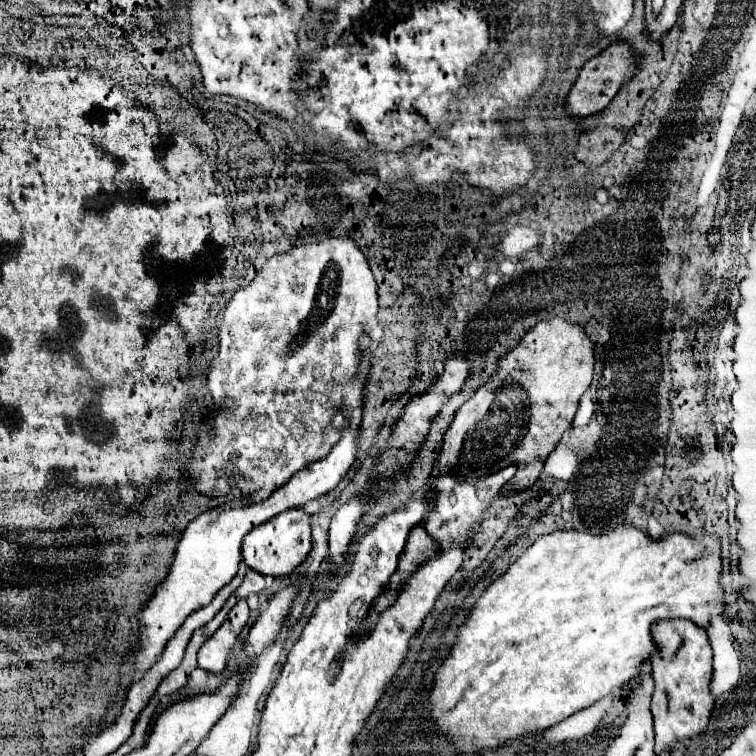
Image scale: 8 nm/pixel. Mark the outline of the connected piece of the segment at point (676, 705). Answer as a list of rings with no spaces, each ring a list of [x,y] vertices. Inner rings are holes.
[[[664,620],[654,622],[652,638],[658,650],[650,656],[652,678],[656,682],[652,696],[652,716],[656,730],[656,754],[672,748],[678,740],[700,734],[710,720],[714,698],[710,694],[712,680],[712,648],[706,630],[694,622]]]

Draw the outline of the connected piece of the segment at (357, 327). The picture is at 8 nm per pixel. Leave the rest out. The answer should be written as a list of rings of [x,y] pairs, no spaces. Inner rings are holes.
[[[334,236],[316,244],[306,244],[306,246],[298,246],[290,252],[272,256],[262,270],[256,274],[256,278],[240,288],[232,300],[228,302],[220,328],[218,328],[218,338],[220,338],[220,350],[218,356],[212,360],[210,370],[206,374],[206,386],[208,386],[208,394],[212,396],[212,402],[216,406],[214,414],[212,414],[212,428],[206,432],[208,440],[198,440],[194,454],[190,456],[190,462],[186,464],[188,470],[188,480],[190,484],[208,498],[220,498],[220,496],[228,496],[234,492],[240,492],[240,496],[246,502],[262,502],[266,500],[278,486],[282,486],[284,482],[288,482],[292,478],[292,474],[296,474],[298,470],[302,470],[304,466],[308,466],[310,462],[318,462],[322,460],[334,446],[334,442],[338,442],[338,430],[334,430],[332,426],[332,418],[334,418],[334,410],[338,410],[338,406],[342,406],[342,414],[344,418],[352,418],[352,410],[358,408],[362,404],[364,398],[364,382],[354,380],[360,374],[360,358],[362,358],[362,350],[360,350],[360,336],[366,334],[370,336],[370,340],[376,340],[376,344],[380,344],[384,340],[384,332],[376,320],[378,314],[378,296],[376,296],[376,282],[374,276],[368,268],[368,262],[364,258],[364,254],[358,250],[358,246],[354,244],[352,238],[348,236]]]

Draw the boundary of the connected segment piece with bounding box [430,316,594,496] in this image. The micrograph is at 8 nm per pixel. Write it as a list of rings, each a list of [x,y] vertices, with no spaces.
[[[558,316],[538,322],[532,330],[526,332],[522,342],[500,360],[498,370],[492,374],[492,378],[456,410],[454,422],[446,430],[444,444],[434,462],[430,478],[434,478],[434,474],[446,474],[446,470],[458,470],[462,478],[484,478],[514,464],[518,466],[518,472],[502,488],[502,494],[516,494],[530,488],[538,480],[546,458],[560,442],[562,434],[570,428],[578,410],[578,402],[592,382],[592,372],[594,344],[582,332],[582,328],[568,324]]]

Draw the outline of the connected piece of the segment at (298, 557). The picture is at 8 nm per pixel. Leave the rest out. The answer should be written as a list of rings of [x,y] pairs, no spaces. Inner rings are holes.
[[[292,508],[248,532],[242,542],[242,558],[264,576],[288,576],[306,558],[310,548],[310,518],[304,508]]]

